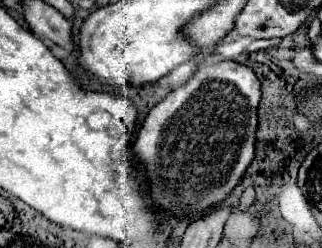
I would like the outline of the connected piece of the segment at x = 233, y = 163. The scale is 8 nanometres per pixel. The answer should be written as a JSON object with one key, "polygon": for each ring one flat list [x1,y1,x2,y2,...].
{"polygon":[[232,60,200,68,186,84,160,100,148,112,134,144,138,160,146,166,152,204,156,208,164,208,172,220,182,220,184,216,186,220,192,220,194,216,204,214,208,208,218,206,240,182,244,170,254,158,258,102,260,82,256,74,248,66,236,64]]}

